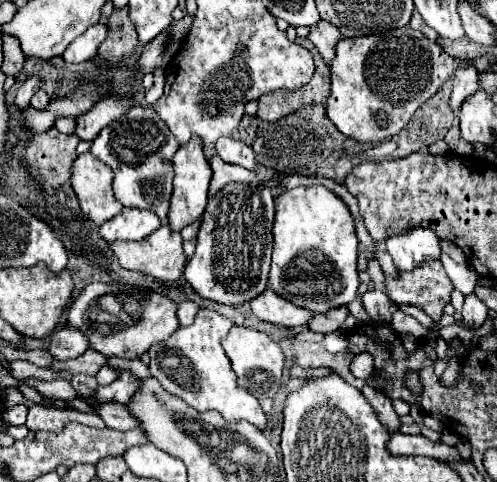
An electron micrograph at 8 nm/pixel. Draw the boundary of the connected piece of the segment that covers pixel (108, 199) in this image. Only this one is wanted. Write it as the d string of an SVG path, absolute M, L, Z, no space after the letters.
M90 150L80 154L72 164L70 184L80 200L80 208L98 226L124 208L114 198L112 178L112 168L108 168L102 160L96 160Z

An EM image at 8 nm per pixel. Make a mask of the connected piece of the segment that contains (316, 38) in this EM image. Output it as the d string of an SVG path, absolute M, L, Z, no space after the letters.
M320 20L320 24L316 24L316 28L310 28L308 38L318 48L324 62L330 64L332 58L334 58L334 46L340 40L340 30L334 24L328 24L328 22Z

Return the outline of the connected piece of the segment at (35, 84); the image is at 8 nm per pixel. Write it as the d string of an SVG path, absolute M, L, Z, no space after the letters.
M30 76L30 78L18 88L16 98L14 98L14 104L16 104L20 110L24 110L24 108L30 104L30 98L32 98L32 94L34 94L38 88L40 88L40 76Z

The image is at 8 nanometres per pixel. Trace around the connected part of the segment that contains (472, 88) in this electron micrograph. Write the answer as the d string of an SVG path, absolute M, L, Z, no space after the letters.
M464 68L464 70L458 70L454 74L454 90L450 94L450 108L456 112L460 110L462 102L472 96L476 90L480 90L480 84L478 84L478 74L474 68Z

